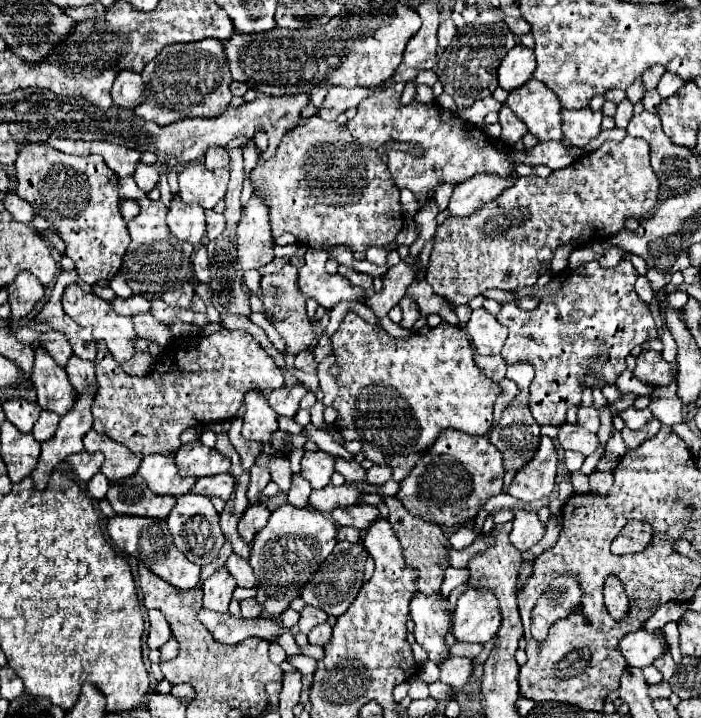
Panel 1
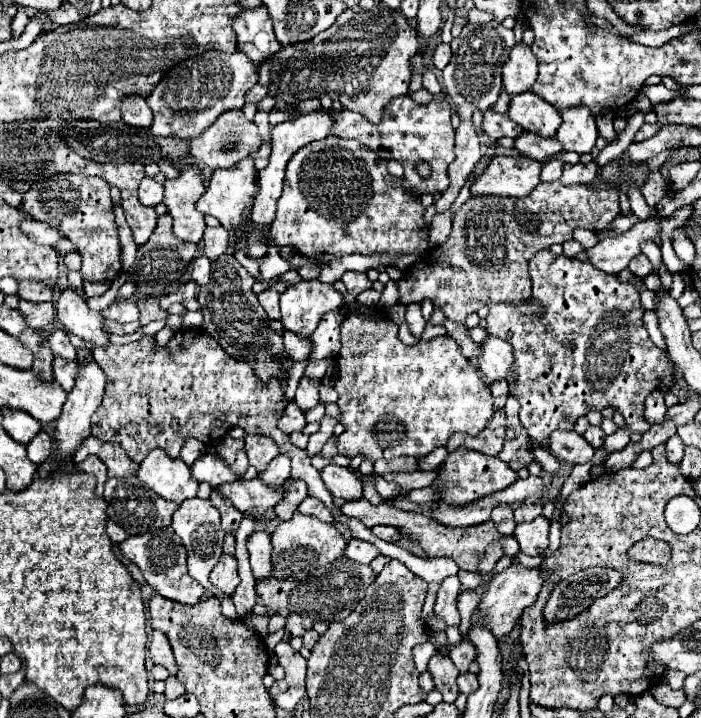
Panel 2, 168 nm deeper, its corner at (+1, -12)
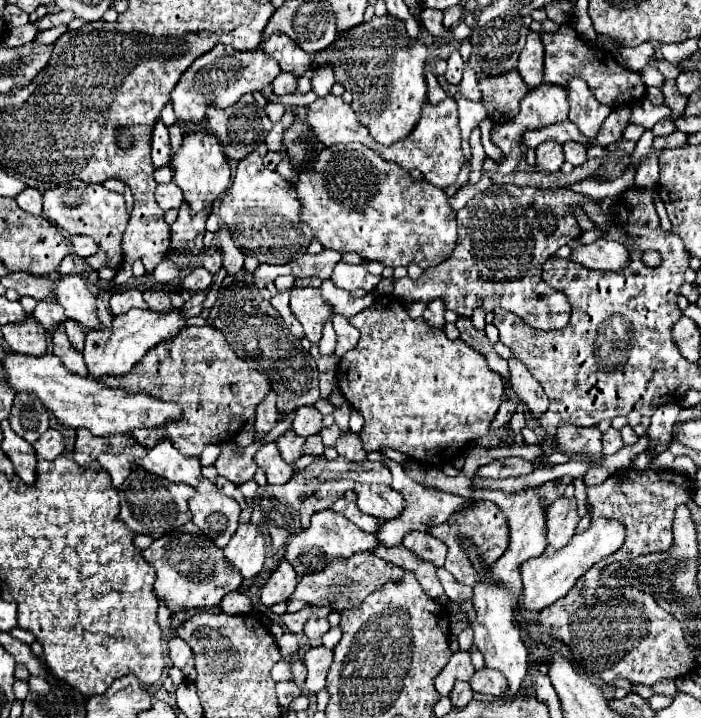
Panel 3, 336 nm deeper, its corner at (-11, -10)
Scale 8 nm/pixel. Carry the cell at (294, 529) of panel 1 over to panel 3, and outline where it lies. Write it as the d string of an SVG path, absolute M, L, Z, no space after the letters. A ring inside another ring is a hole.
M320 510L312 514L310 528L292 534L286 544L286 560L292 564L296 574L310 574L310 572L320 572L324 570L330 562L334 560L344 560L350 558L356 552L372 550L378 544L374 534L362 532L356 524L352 524L348 518L334 510Z

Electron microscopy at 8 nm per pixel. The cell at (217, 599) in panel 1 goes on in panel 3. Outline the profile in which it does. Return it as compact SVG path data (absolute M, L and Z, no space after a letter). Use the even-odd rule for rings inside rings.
M252 522L240 524L230 544L224 548L226 562L234 570L238 570L244 580L260 574L264 566L264 556L266 556L266 550L264 550L262 532Z

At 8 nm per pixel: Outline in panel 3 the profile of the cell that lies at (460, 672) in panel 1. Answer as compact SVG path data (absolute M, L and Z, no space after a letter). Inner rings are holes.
M482 668L478 670L472 680L470 680L470 686L474 692L484 692L484 694L492 694L492 696L500 696L504 692L504 686L508 686L504 682L504 676L496 670L490 670L490 668Z

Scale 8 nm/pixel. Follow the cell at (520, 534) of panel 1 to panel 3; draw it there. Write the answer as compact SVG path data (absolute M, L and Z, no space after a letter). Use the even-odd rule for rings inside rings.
M558 498L546 512L546 542L554 550L564 548L574 536L574 526L578 524L576 500L574 498Z

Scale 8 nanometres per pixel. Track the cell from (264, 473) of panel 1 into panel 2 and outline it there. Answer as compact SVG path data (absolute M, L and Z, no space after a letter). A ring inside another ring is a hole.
M278 454L262 472L260 478L270 486L280 486L288 476L290 476L290 458L286 454Z

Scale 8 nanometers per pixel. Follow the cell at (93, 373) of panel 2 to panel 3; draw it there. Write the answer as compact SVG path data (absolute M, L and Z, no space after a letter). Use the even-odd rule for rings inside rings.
M174 308L172 312L154 312L154 310L130 310L126 314L114 316L114 322L110 328L90 330L86 334L84 344L84 362L88 368L88 374L94 380L102 380L106 376L124 376L132 370L132 366L146 354L148 348L156 346L162 340L172 338L176 330L184 328L186 320L180 318L180 310Z

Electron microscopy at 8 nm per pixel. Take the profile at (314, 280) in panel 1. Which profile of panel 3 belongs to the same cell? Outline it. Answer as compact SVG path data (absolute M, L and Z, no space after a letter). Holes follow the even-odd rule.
M292 288L290 308L298 322L304 326L306 338L316 344L322 338L322 328L328 318L332 318L332 306L324 302L320 288Z

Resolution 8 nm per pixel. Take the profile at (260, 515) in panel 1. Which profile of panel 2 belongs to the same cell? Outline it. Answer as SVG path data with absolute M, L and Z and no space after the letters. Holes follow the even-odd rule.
M254 532L248 538L248 552L250 552L250 564L256 580L268 580L272 576L272 544L268 532Z

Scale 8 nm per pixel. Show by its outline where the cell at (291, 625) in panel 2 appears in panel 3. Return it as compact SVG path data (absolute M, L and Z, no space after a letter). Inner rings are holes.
M306 606L294 614L282 614L282 624L292 632L292 634L302 634L304 630L304 624L308 620L308 616L314 616L314 618L322 618L322 616L328 616L330 610L326 608L318 608L318 606Z

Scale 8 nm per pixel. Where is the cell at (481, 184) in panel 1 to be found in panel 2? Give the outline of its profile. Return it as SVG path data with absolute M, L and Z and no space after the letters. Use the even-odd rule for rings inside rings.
M494 156L482 176L472 184L472 196L528 196L528 192L532 192L540 182L540 170L542 162L528 156Z

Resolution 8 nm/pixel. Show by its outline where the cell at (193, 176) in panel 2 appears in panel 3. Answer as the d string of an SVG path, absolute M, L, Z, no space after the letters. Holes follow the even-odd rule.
M196 128L196 132L190 132L184 136L182 148L178 150L178 154L172 160L172 168L174 168L172 180L178 188L182 188L184 200L188 202L192 216L210 208L214 204L214 200L220 198L226 192L226 188L230 186L232 172L230 172L228 158L224 156L222 146L216 140L216 136L212 132L208 132L206 128Z

